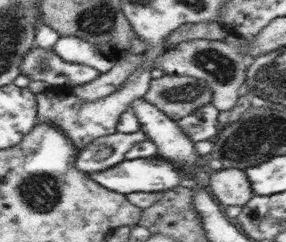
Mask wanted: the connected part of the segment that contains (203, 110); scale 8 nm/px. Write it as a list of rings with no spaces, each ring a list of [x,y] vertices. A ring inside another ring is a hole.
[[[211,104],[196,109],[194,114],[178,120],[181,131],[193,142],[207,141],[215,137],[221,126],[218,119],[219,111]]]

